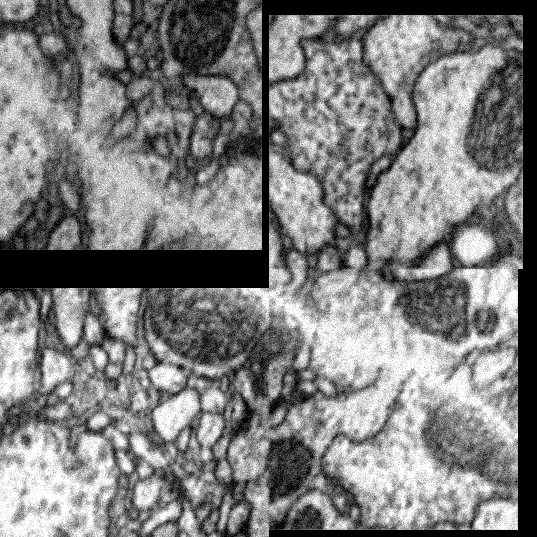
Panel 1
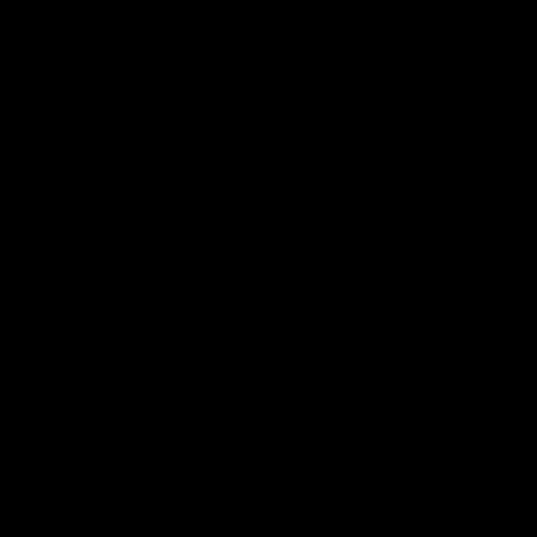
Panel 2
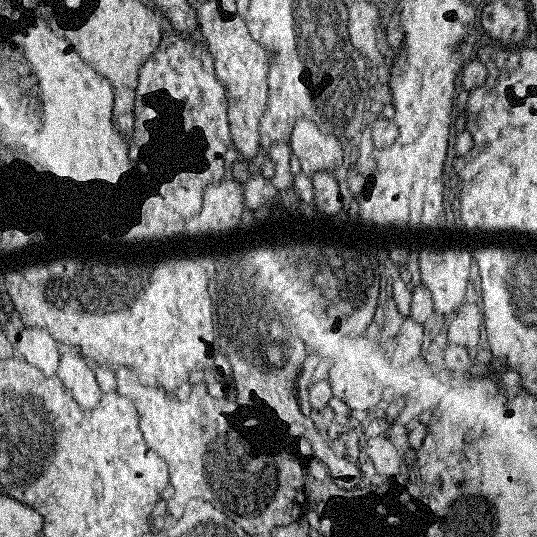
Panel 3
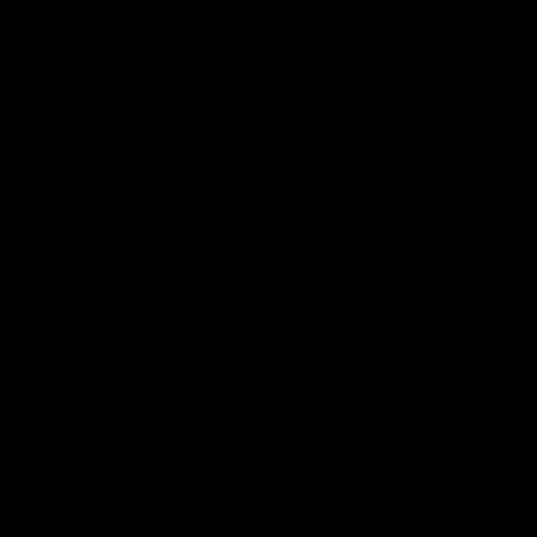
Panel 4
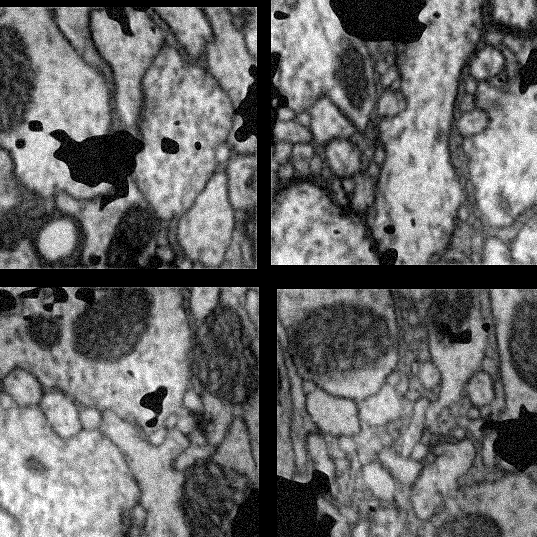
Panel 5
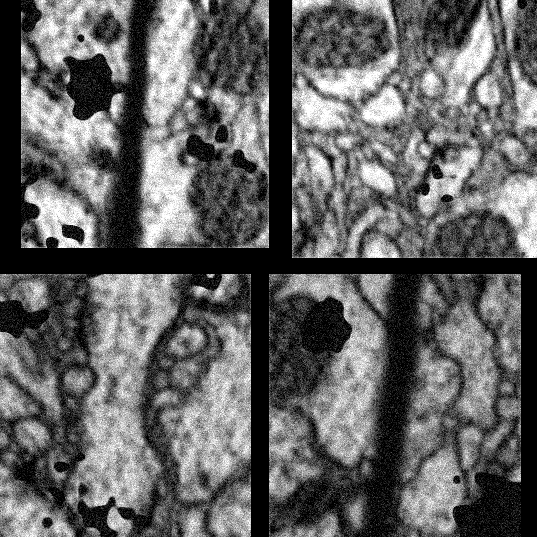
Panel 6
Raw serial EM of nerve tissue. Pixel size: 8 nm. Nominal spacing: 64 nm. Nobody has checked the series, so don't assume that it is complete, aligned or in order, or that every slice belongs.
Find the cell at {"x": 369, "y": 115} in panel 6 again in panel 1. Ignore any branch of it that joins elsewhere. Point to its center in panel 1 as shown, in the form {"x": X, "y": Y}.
{"x": 169, "y": 379}

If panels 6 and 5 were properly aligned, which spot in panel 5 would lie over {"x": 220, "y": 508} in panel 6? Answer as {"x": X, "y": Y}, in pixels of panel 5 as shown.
{"x": 520, "y": 232}

